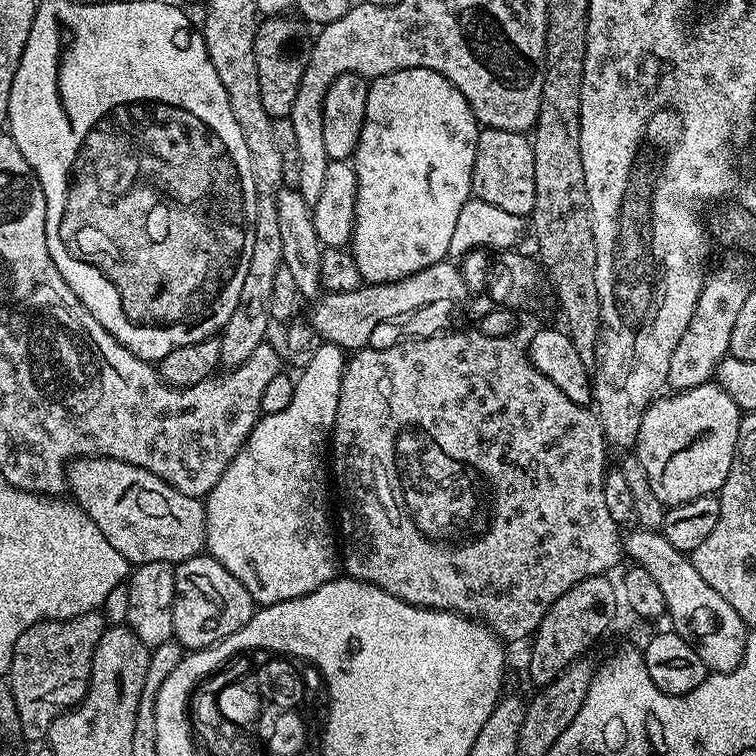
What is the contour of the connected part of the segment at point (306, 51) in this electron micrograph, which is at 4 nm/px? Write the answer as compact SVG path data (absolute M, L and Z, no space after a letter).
M268 18L259 25L256 34L256 65L258 66L258 82L262 94L262 106L266 114L273 118L291 117L294 98L298 94L300 79L314 43L308 37L309 25L303 19L284 20L288 18Z

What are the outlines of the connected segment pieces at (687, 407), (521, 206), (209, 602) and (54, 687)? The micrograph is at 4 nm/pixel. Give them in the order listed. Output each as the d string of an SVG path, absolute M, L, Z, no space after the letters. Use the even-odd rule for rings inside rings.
M715 382L653 400L642 418L634 454L646 470L650 490L665 506L719 493L734 462L741 415L734 398Z
M484 128L476 139L474 154L474 170L472 171L472 196L482 202L490 202L490 206L498 206L498 210L506 210L510 214L531 217L534 210L534 150L531 139L523 132Z
M201 554L183 560L175 565L176 597L172 607L174 626L172 635L177 644L185 650L205 648L230 634L234 630L242 630L246 622L250 622L254 611L251 594L226 570L226 566L218 563L213 556Z
M99 611L87 612L69 620L43 620L30 626L14 642L12 664L6 679L18 706L20 736L47 737L54 718L75 708L85 694L94 662L98 638L102 638L106 621Z

